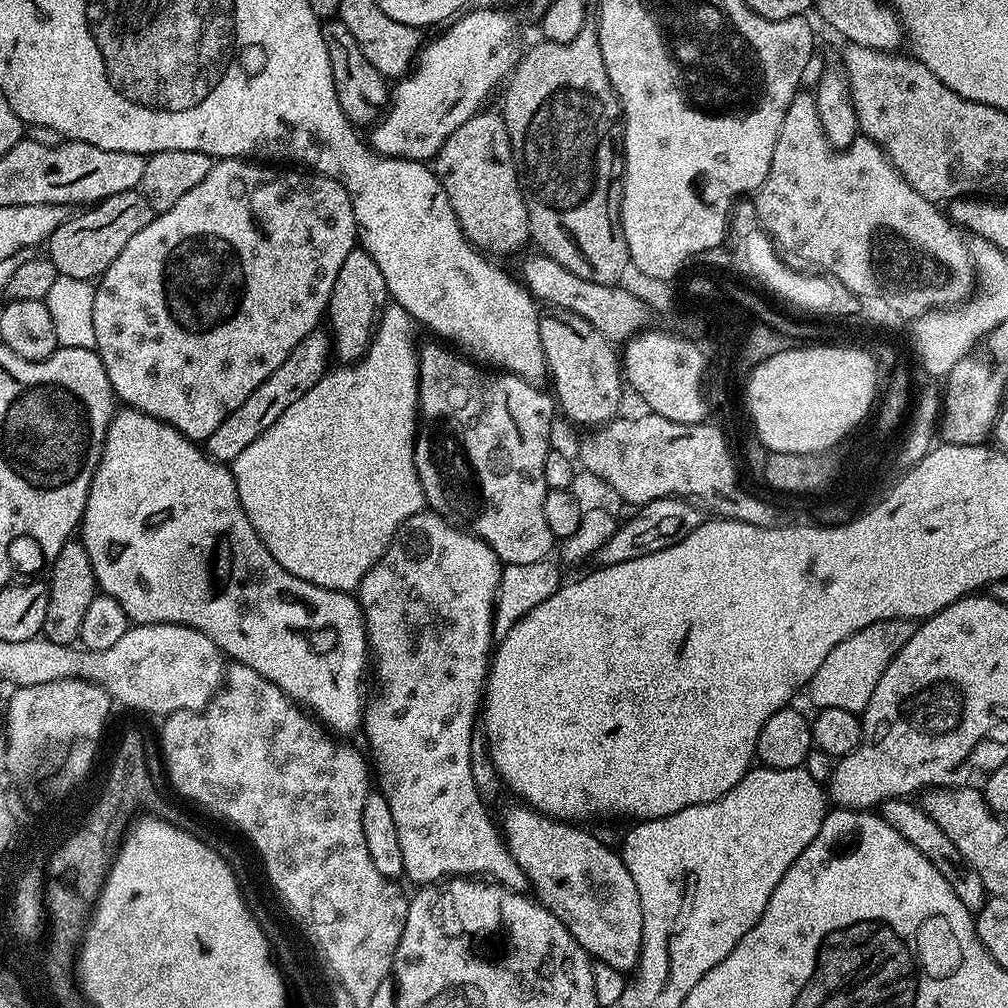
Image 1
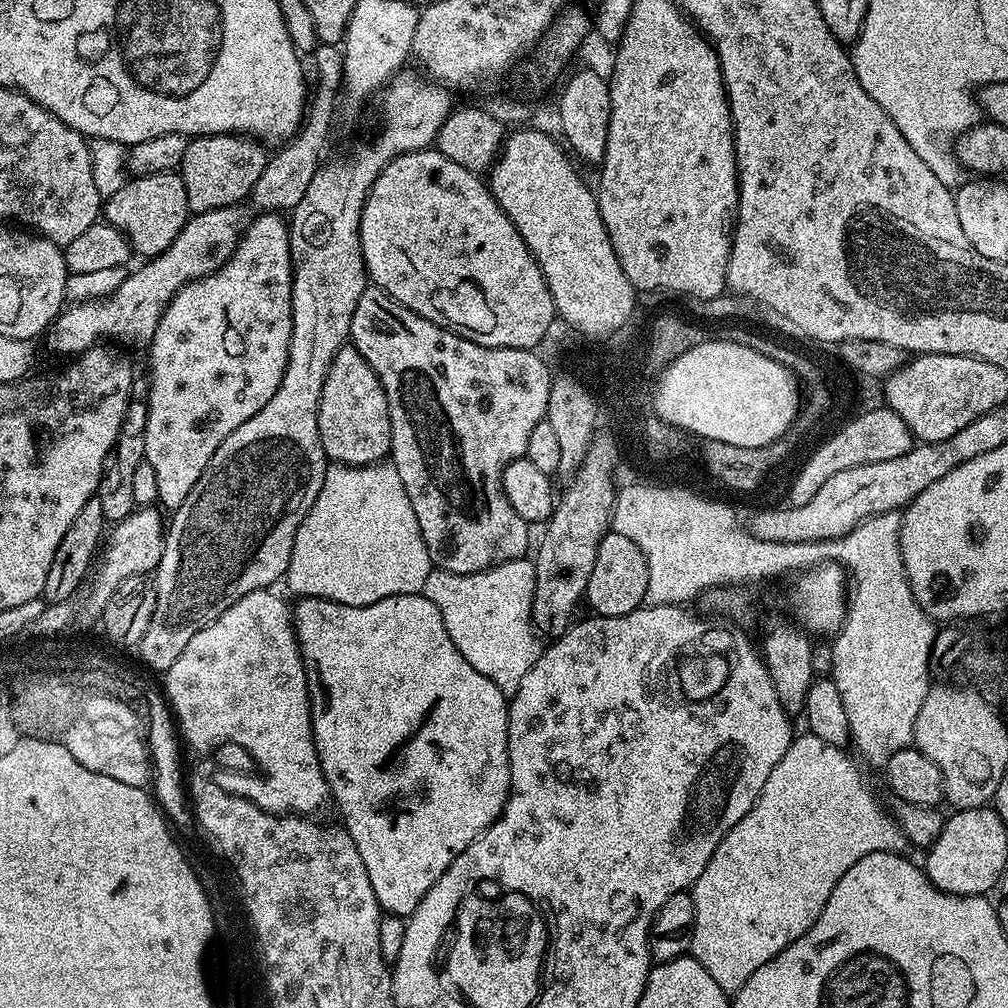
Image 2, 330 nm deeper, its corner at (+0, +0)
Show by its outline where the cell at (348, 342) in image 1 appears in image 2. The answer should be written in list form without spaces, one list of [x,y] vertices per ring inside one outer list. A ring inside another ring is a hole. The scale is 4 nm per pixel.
[[[345,346],[334,354],[334,362],[326,374],[326,382],[322,386],[322,398],[318,402],[318,434],[322,438],[324,452],[329,461],[349,466],[379,464],[392,451],[392,431],[390,430],[390,410],[386,402],[386,394],[378,374],[358,354],[358,350]]]

